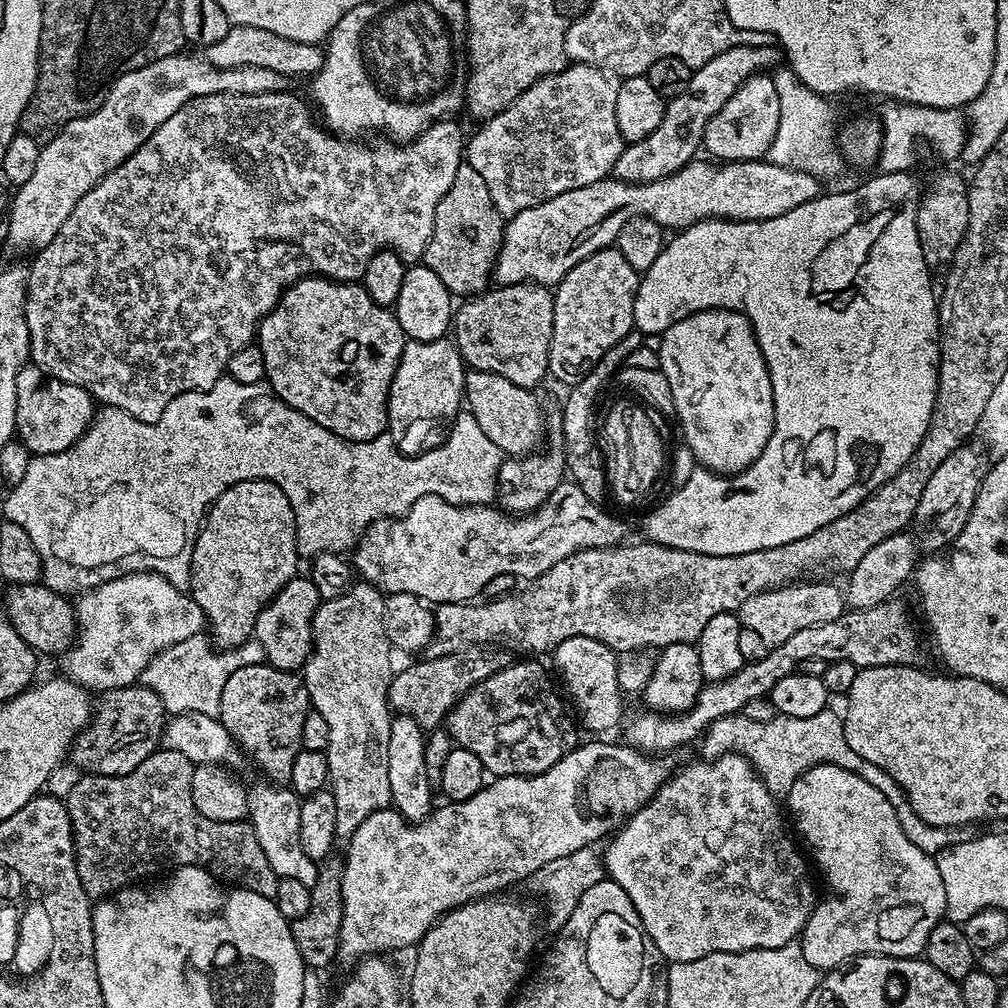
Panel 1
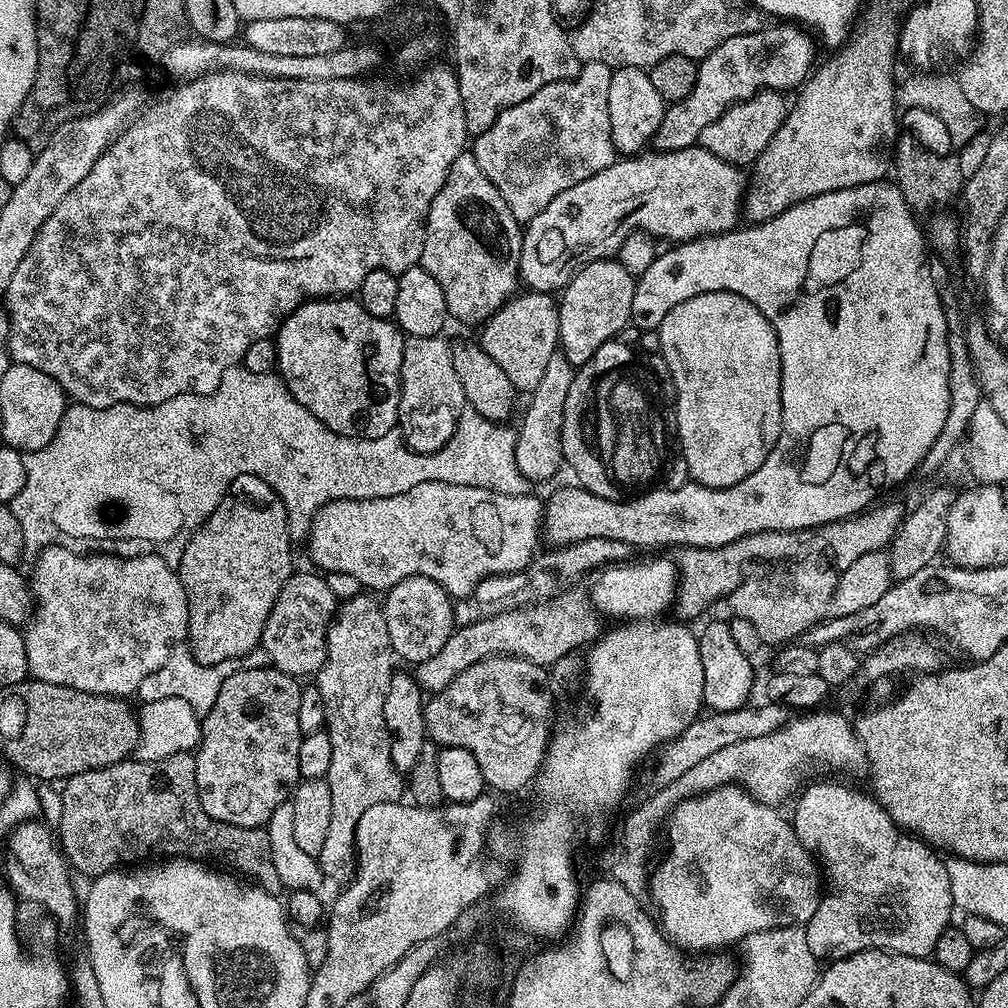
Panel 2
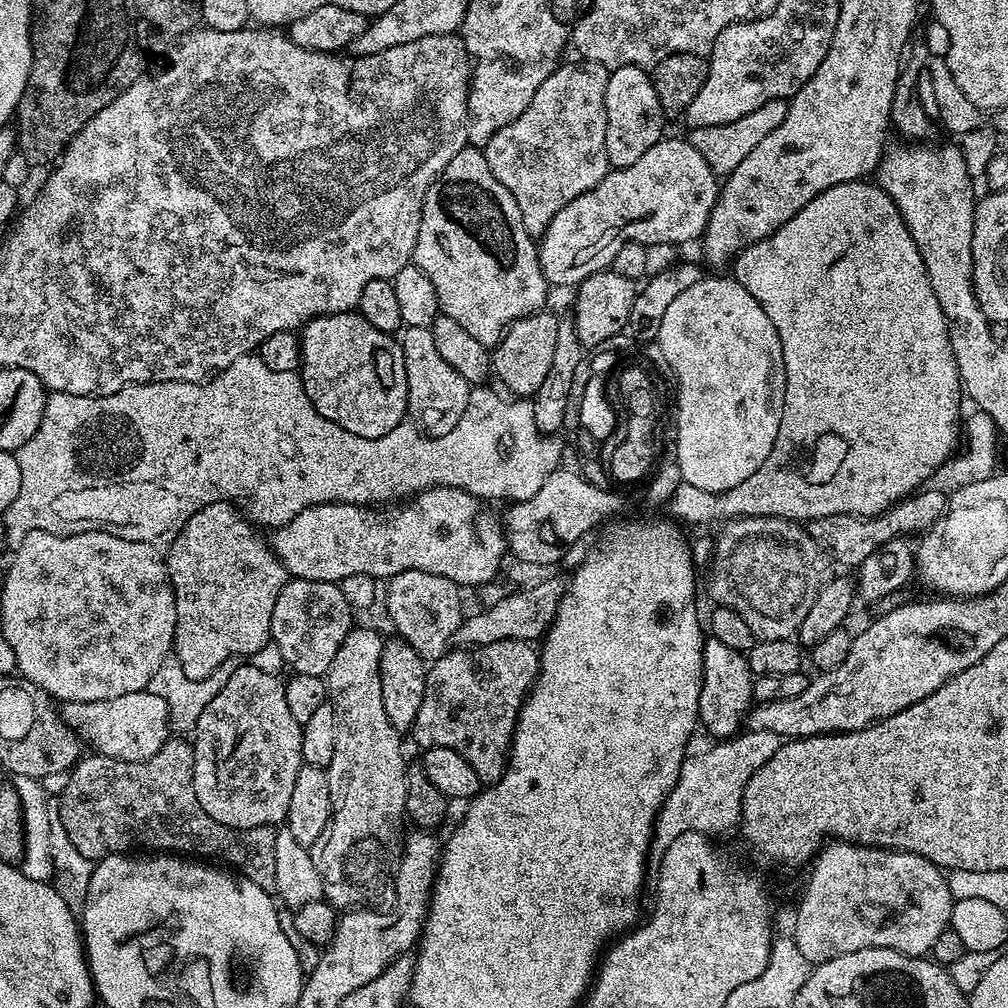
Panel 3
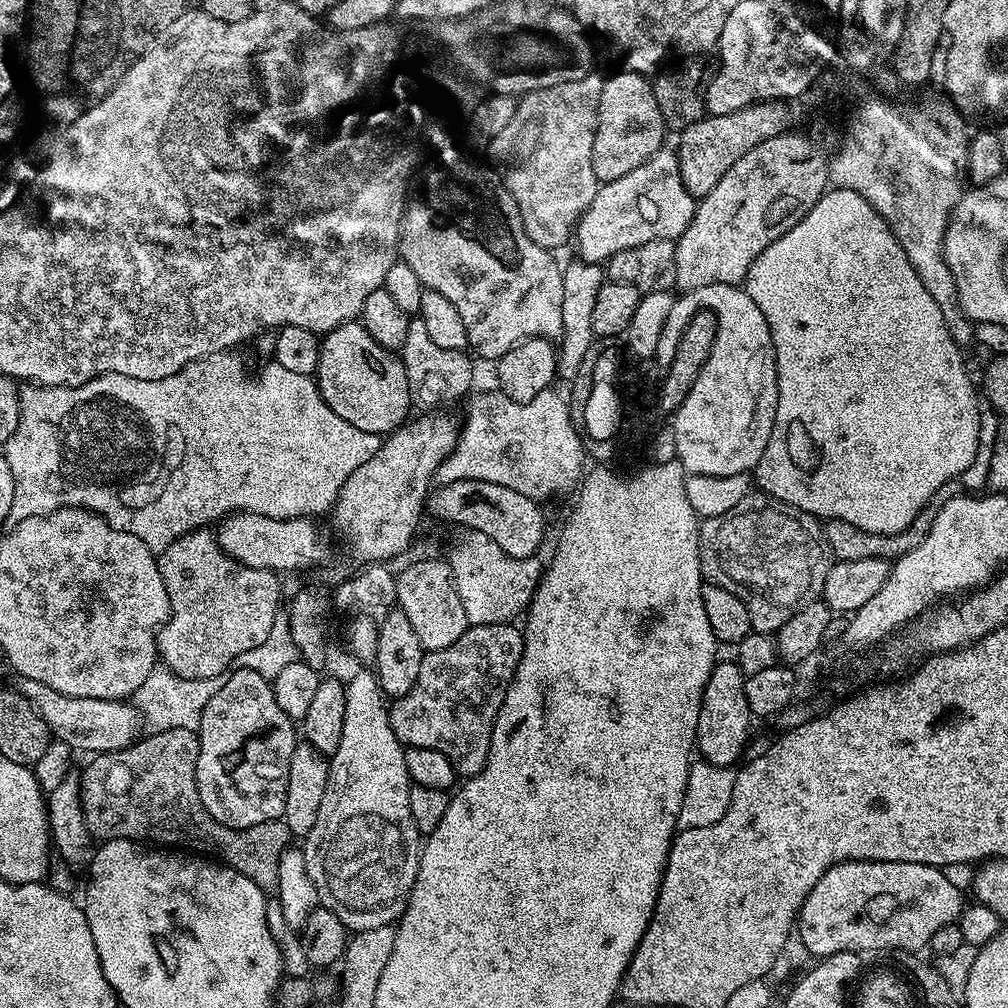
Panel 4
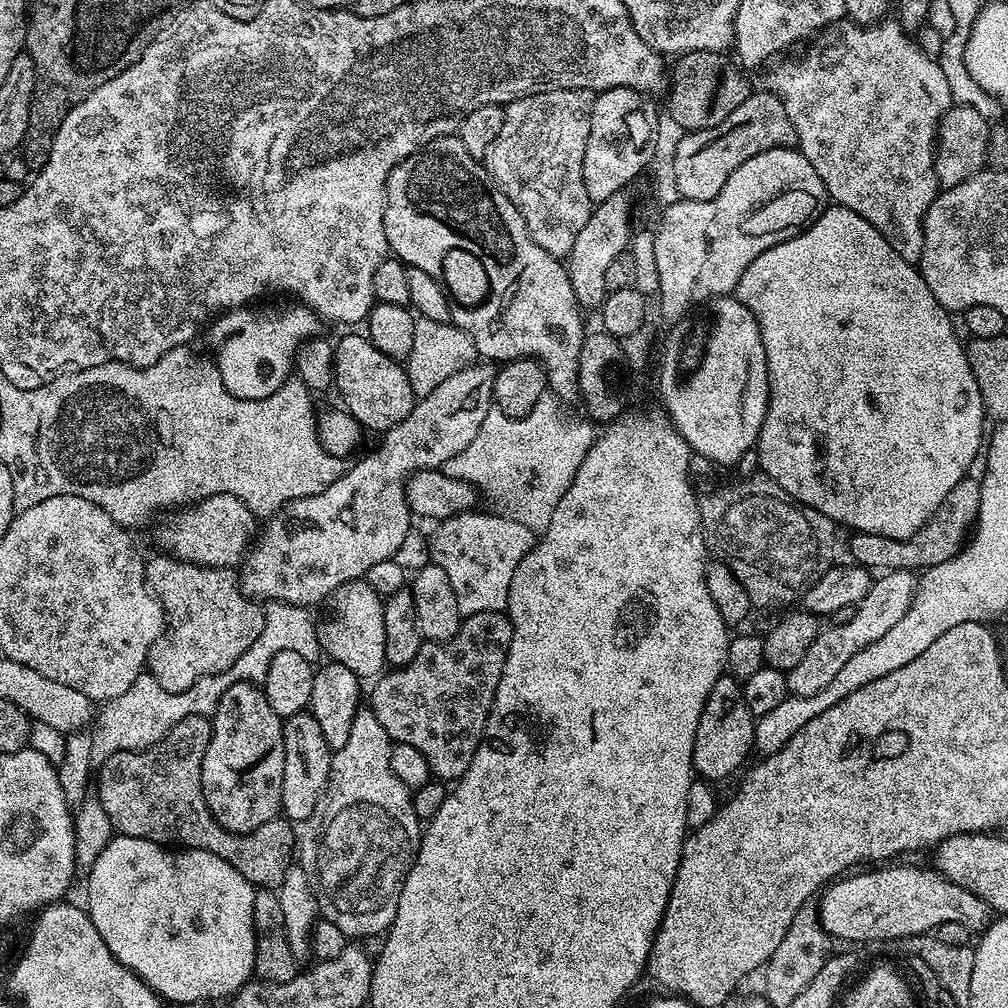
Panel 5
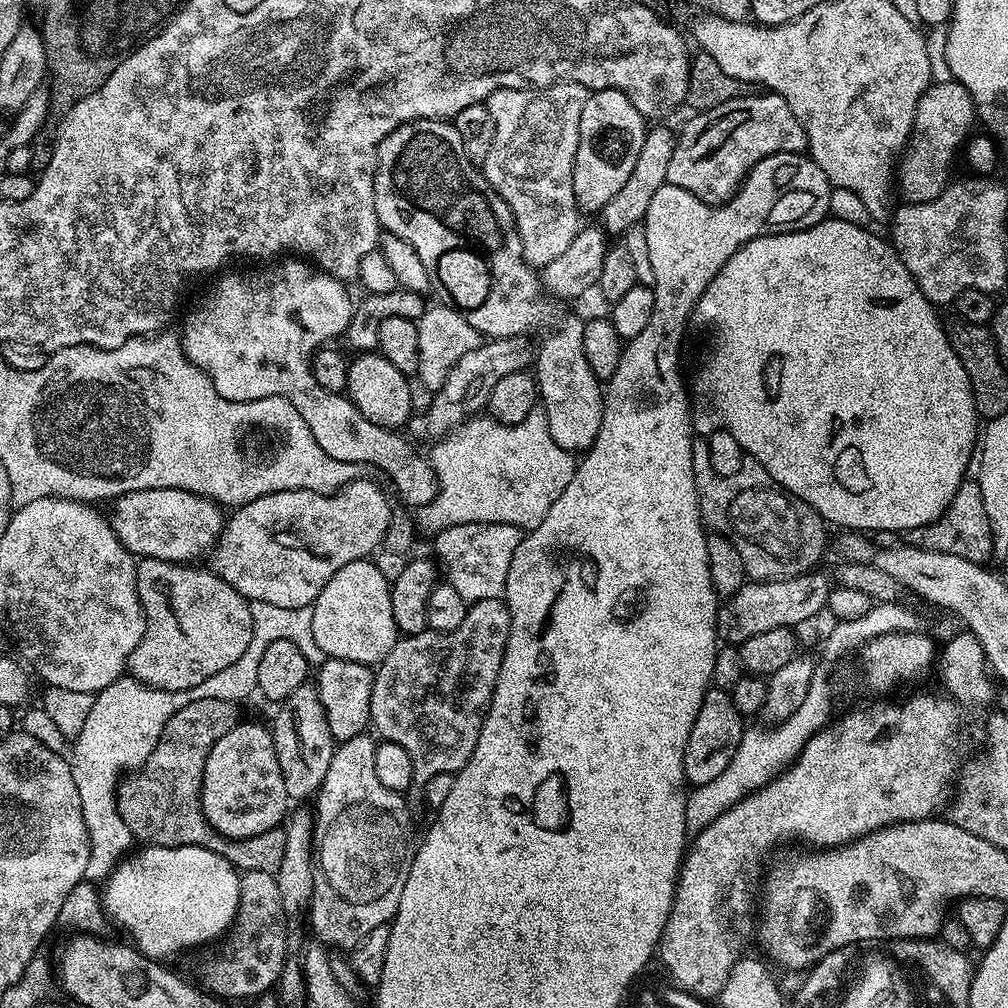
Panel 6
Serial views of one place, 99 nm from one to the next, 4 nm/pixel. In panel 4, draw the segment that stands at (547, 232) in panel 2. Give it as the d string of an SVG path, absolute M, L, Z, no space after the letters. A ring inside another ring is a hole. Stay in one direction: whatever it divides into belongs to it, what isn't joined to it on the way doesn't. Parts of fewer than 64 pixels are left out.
M668 146L661 147L660 151L654 153L642 166L634 166L630 174L622 174L622 178L605 180L597 187L594 194L594 202L580 216L580 221L576 223L574 233L574 245L578 251L579 259L585 264L597 264L609 260L618 250L627 248L640 248L646 242L655 239L677 240L690 226L690 218L694 218L696 213L697 197L686 190L682 182L680 173L680 157L675 151L672 152Z

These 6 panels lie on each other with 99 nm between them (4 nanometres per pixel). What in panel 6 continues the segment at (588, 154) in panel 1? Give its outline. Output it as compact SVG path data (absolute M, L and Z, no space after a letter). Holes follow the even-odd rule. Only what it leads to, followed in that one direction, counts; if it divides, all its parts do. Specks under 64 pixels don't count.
M557 82L548 88L499 88L486 101L494 118L494 146L486 154L482 171L493 190L510 206L518 238L522 238L524 261L537 270L543 270L566 251L582 227L582 213L574 198L574 158L578 154L582 106L586 106L589 95L589 89L580 84Z

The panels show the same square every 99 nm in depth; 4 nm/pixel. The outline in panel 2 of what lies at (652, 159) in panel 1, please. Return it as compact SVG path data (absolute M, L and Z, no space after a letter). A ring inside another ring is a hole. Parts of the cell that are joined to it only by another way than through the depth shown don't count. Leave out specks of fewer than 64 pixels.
M792 22L777 25L777 28L764 28L761 32L741 31L726 38L726 42L699 61L694 90L686 98L673 100L665 107L662 122L652 135L651 147L657 152L691 148L699 141L702 130L706 130L706 126L710 126L710 122L714 122L714 118L721 116L731 104L765 90L799 89L813 71L812 59L816 56L817 45L803 27Z

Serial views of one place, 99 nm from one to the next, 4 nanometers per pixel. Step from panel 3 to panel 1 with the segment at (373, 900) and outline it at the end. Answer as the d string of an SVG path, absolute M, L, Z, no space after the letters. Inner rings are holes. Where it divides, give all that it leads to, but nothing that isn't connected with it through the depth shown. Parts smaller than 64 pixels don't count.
M356 582L351 585L347 592L332 599L325 599L319 605L313 616L312 652L302 667L302 679L308 688L308 699L311 707L318 714L322 714L322 718L326 718L326 730L330 730L330 738L326 749L328 753L328 779L330 781L330 790L334 794L334 802L338 806L338 822L336 826L340 830L356 828L367 816L389 807L392 803L390 774L386 770L386 750L390 750L390 726L394 715L393 709L388 703L388 687L392 684L394 675L392 656L394 657L394 649L389 644L386 638L386 630L384 629L384 596L379 588L375 588L373 584L367 582Z

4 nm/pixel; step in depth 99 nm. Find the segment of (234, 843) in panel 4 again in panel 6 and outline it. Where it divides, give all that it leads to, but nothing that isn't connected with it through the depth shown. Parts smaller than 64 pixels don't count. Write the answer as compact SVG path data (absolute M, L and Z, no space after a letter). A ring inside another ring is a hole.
M217 698L199 699L190 706L178 710L161 734L160 740L154 746L153 752L146 758L143 765L136 768L131 774L121 779L116 790L116 805L118 814L126 826L130 826L130 834L137 841L154 848L177 848L178 846L202 846L206 850L214 850L226 858L232 867L241 873L250 870L262 870L263 872L275 873L278 866L282 866L282 857L286 851L286 834L283 830L273 830L266 834L254 834L250 838L241 840L228 840L222 834L211 830L202 829L202 813L200 811L200 777L204 774L204 763L218 738L222 734L230 734L235 724L239 724L242 713L239 707L230 701L222 701Z

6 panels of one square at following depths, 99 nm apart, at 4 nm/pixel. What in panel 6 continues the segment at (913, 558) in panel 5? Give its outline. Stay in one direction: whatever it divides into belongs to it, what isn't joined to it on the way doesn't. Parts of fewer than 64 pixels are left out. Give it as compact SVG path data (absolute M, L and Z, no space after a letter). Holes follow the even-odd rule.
M964 479L948 509L934 523L907 533L906 540L916 548L938 550L942 554L958 554L958 558L966 558L975 564L988 562L994 556L992 523L986 514L986 502L982 502L982 490L976 479Z

